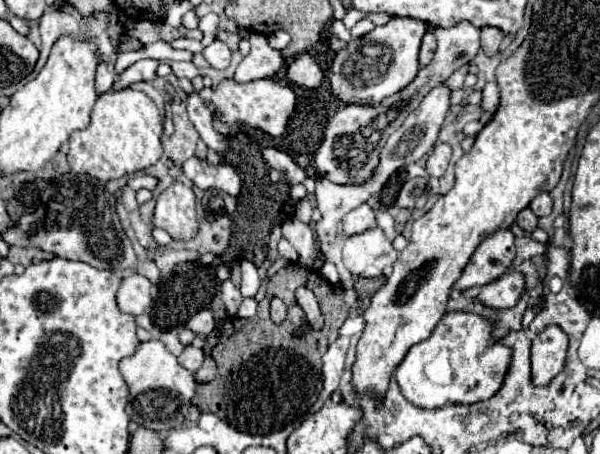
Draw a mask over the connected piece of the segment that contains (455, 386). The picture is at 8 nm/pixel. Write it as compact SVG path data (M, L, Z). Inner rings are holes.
M446 313L440 323L436 325L436 329L432 331L432 335L426 341L420 341L416 345L412 345L406 353L406 357L402 359L402 363L396 367L396 381L400 385L402 395L424 409L436 409L436 407L444 407L446 403L476 403L476 401L484 401L490 399L502 385L502 377L506 375L506 369L510 365L510 349L506 349L506 345L494 341L490 337L492 333L492 325L488 319L476 315L476 313ZM440 349L446 351L446 365L440 365Z

